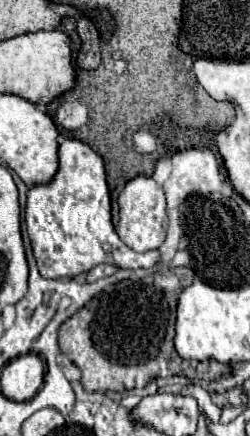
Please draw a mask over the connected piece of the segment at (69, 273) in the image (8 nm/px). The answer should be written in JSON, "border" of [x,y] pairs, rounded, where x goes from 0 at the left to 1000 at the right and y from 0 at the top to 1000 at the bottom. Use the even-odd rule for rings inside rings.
{"border":[[[256,317],[232,339],[232,394],[192,422],[144,422],[104,445],[104,528],[120,541],[128,578],[152,601],[152,619],[176,638],[296,638],[328,624],[360,624],[376,610],[432,601],[472,615],[608,615],[640,601],[640,573],[536,578],[464,537],[440,491],[440,440],[424,422],[416,367],[344,326],[304,317]]]}

